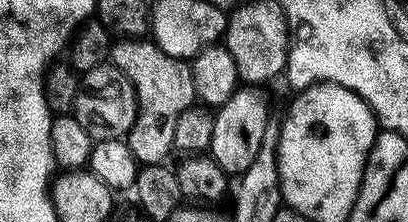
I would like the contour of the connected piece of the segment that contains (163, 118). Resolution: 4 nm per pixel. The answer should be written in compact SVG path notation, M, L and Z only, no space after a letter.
M151 39L117 40L110 50L110 61L127 75L136 89L136 118L126 138L134 159L140 165L167 162L168 152L174 149L174 127L178 127L178 115L193 108L197 100L191 64L166 55L166 51L158 48Z

